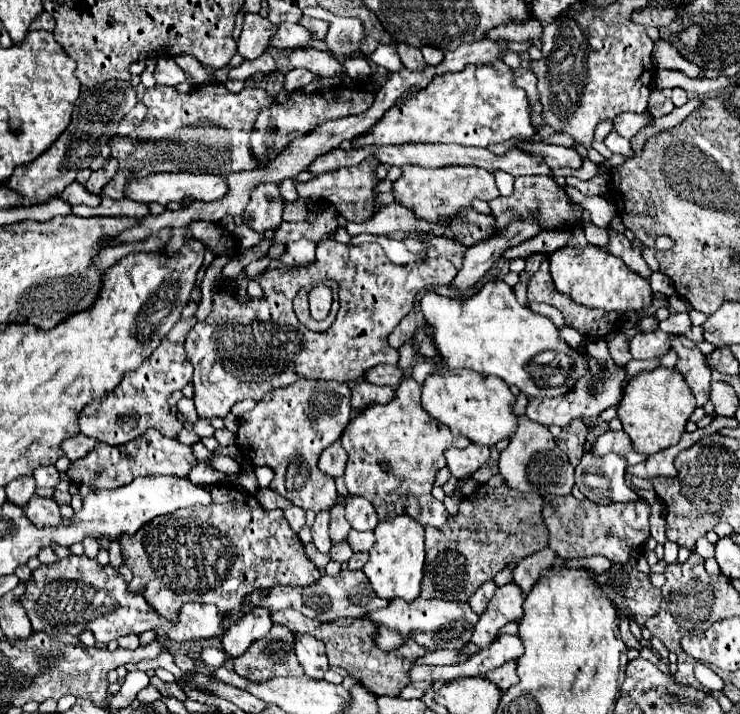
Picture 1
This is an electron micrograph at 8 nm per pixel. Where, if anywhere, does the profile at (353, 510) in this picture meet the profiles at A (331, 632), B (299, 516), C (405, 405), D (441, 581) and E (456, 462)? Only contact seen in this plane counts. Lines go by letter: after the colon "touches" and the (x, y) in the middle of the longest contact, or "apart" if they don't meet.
A: apart
B: apart
C: touches (369, 502)
D: apart
E: apart

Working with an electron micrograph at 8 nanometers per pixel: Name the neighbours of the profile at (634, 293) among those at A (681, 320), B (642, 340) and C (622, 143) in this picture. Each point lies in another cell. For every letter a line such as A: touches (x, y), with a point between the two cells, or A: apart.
A: apart
B: apart
C: apart

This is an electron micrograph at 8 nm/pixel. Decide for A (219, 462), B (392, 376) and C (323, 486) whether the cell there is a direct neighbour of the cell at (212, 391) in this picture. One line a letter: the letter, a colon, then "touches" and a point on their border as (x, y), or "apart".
A: apart
B: touches (377, 365)
C: touches (305, 378)

